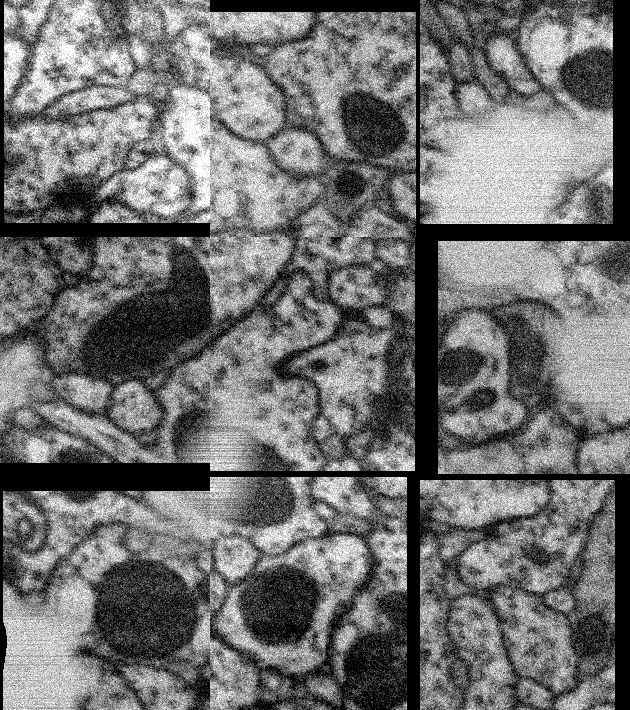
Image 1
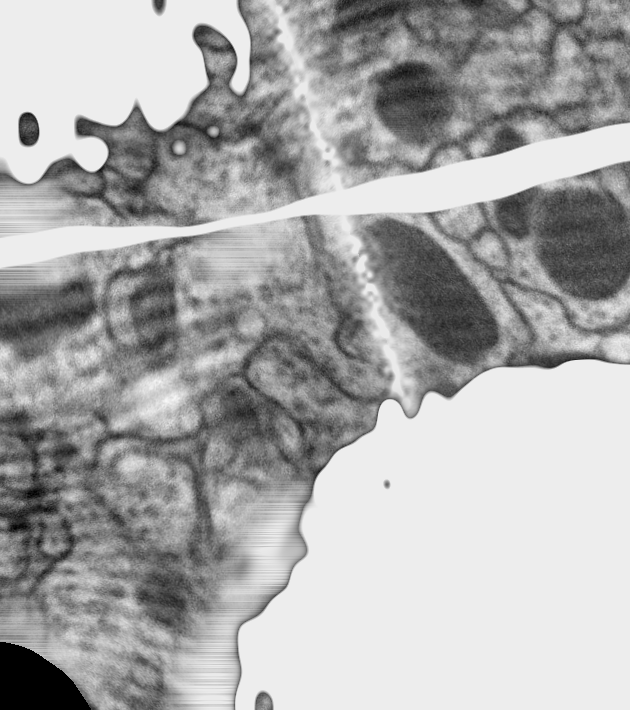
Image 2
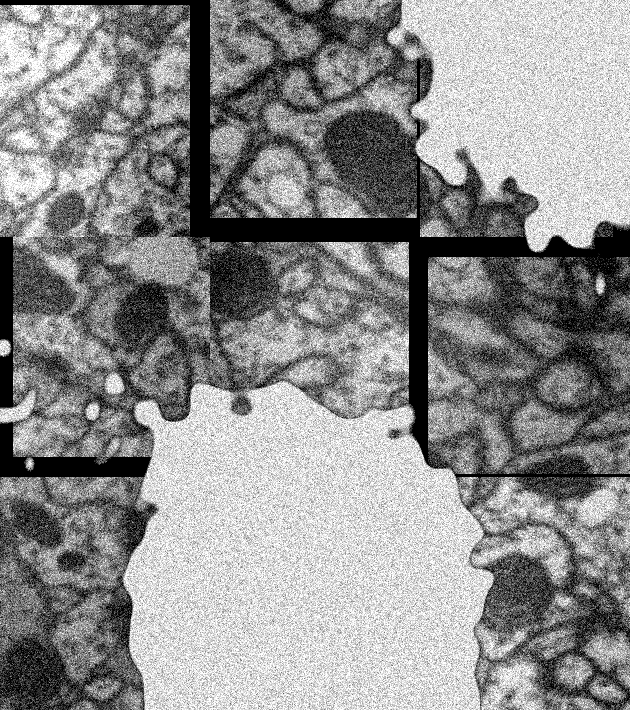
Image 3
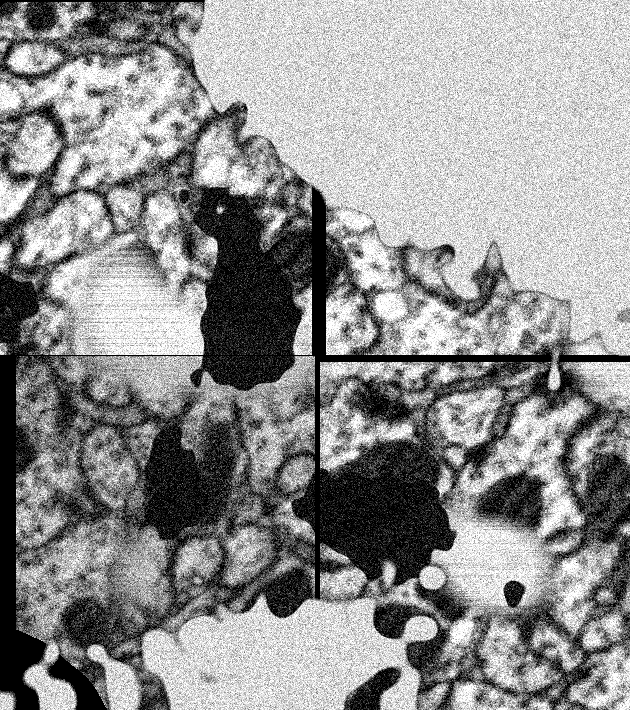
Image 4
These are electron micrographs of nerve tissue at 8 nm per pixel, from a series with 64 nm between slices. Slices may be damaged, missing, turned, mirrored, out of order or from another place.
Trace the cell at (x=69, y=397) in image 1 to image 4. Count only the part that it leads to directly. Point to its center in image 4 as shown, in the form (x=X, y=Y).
(x=197, y=560)

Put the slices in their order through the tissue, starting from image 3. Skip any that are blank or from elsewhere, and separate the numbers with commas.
3, 4, 2, 1

